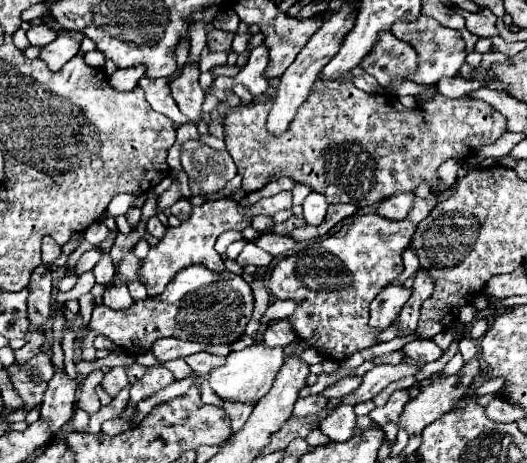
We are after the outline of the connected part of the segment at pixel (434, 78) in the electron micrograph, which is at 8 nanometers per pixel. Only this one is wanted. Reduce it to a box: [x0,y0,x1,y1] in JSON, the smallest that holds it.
[390,16,466,86]

